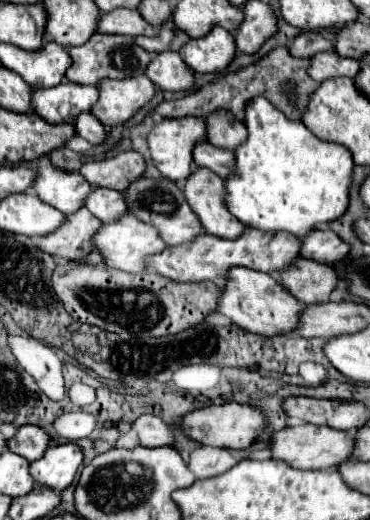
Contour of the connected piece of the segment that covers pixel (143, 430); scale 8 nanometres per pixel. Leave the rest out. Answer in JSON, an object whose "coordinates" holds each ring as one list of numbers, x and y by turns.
{"coordinates":[[141,415,135,423,133,429,139,433,139,443,143,447,165,447,175,443,175,435,171,427,155,415]]}

